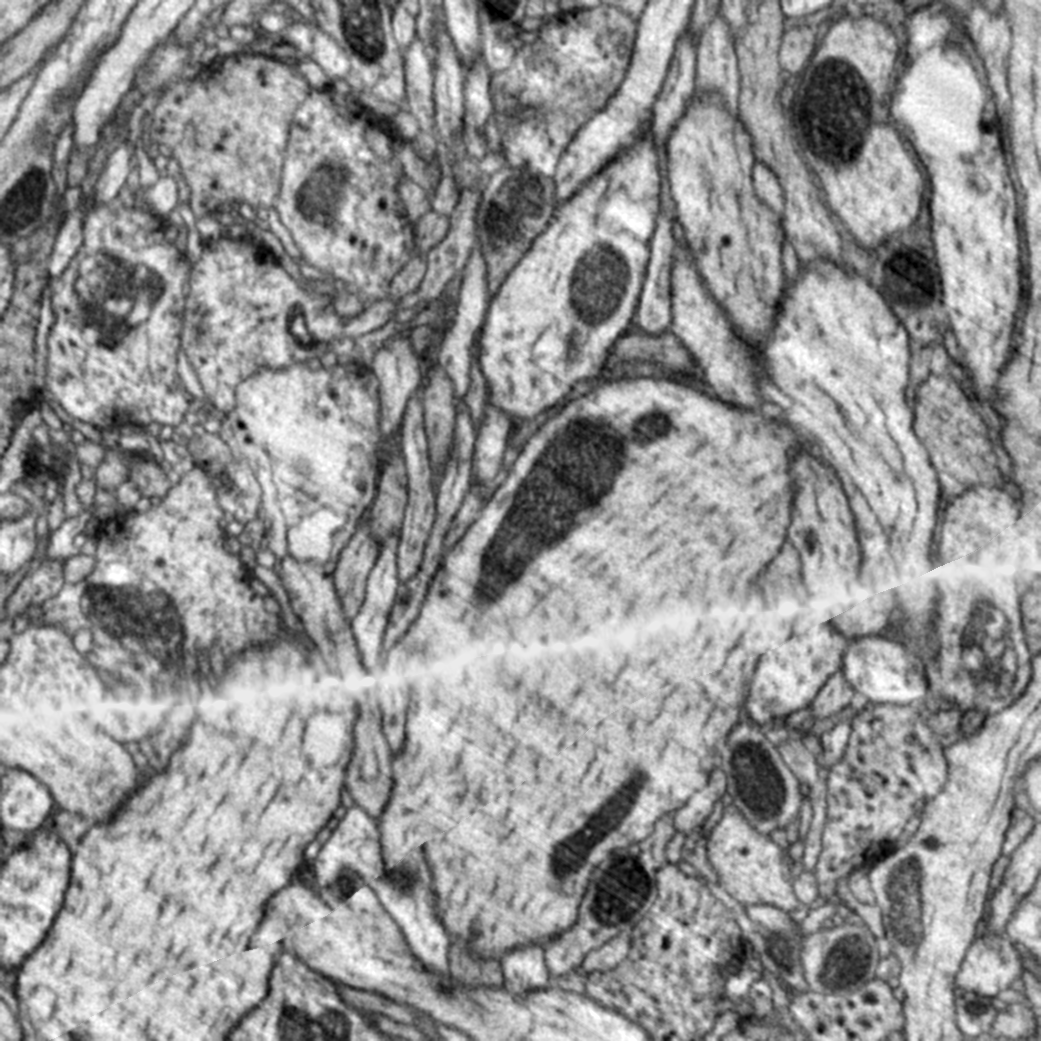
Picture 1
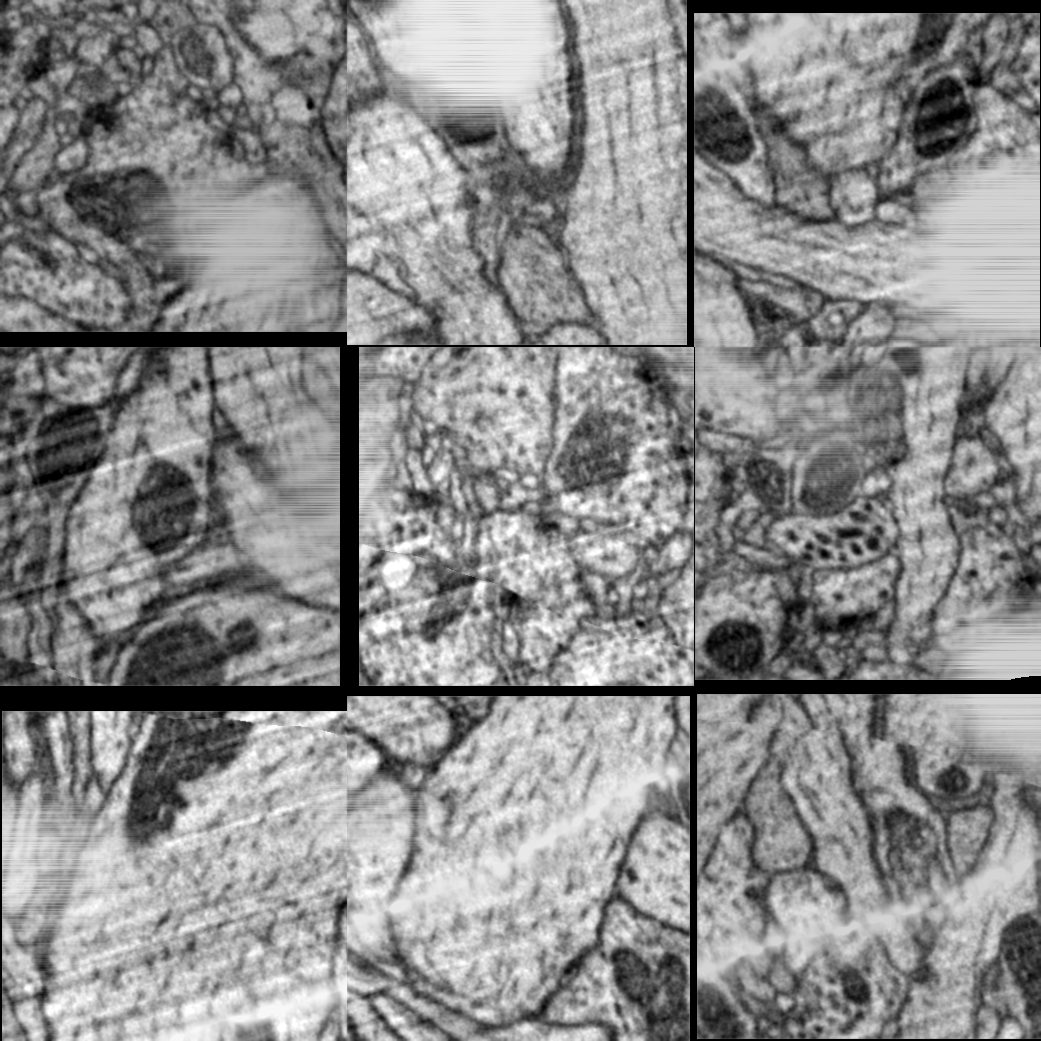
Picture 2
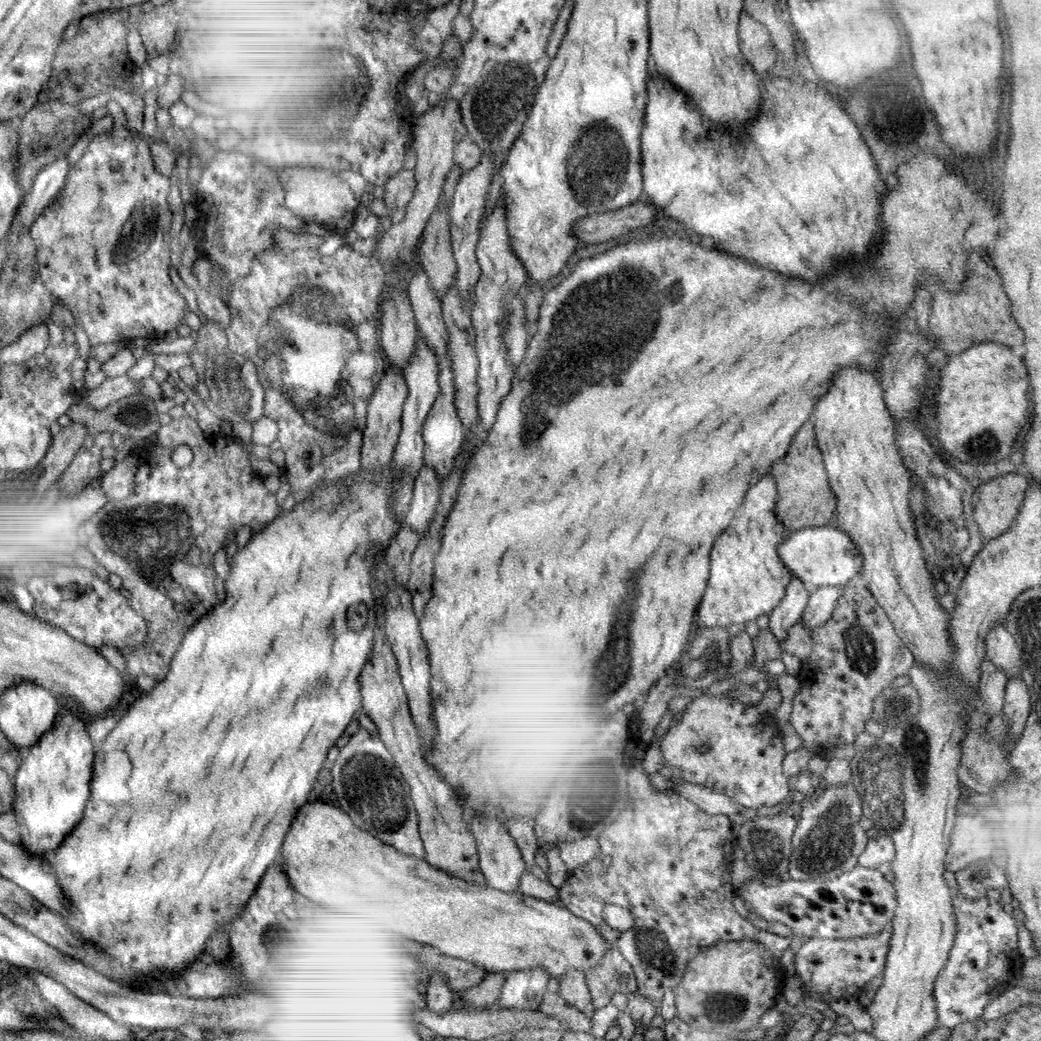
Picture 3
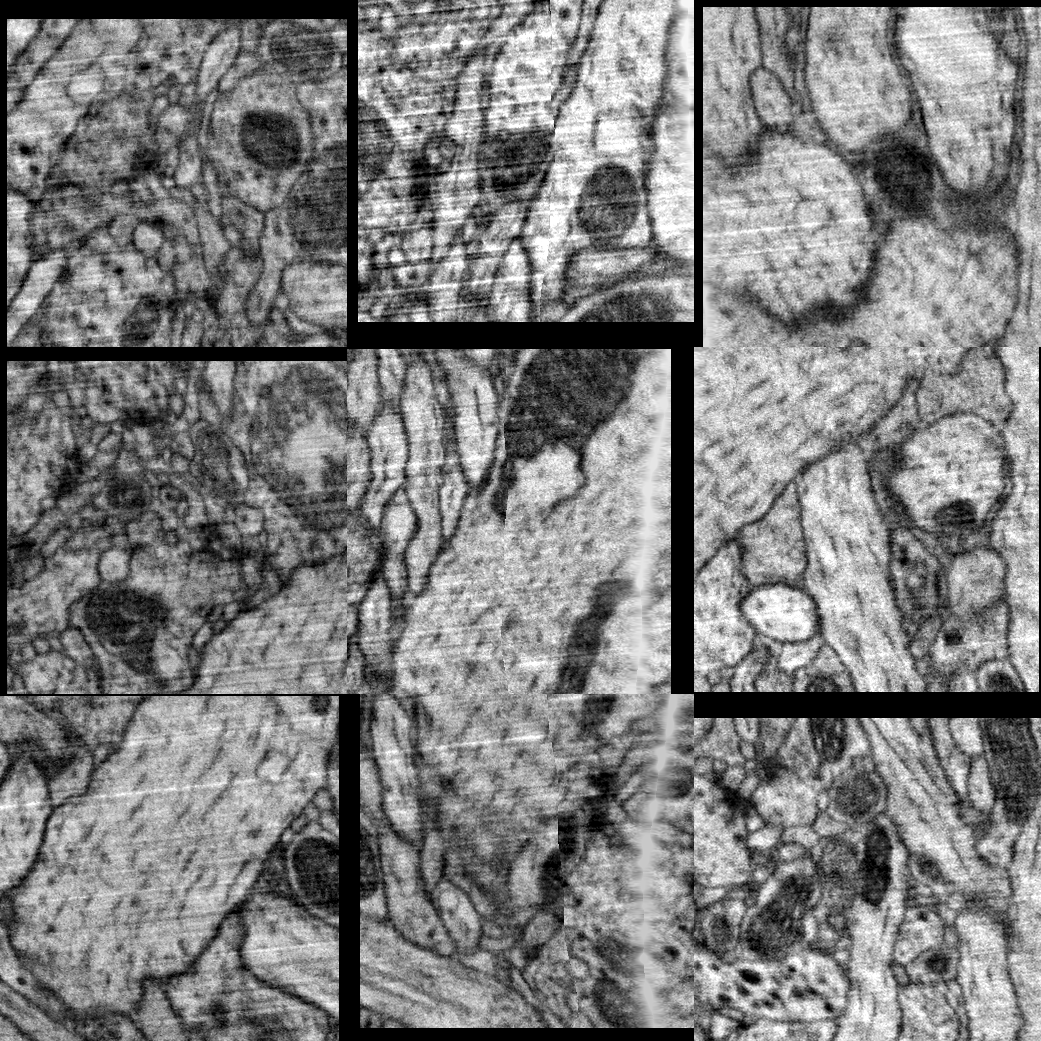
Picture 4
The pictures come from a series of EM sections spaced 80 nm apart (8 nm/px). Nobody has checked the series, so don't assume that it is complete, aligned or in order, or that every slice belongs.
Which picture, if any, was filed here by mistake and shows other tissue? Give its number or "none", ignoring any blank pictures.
none

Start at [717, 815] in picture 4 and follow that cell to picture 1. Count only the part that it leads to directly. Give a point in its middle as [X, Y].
[750, 869]

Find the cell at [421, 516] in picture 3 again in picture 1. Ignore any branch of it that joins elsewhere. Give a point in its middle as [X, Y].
[419, 515]

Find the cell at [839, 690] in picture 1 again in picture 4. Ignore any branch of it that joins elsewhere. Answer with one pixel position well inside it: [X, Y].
[742, 687]

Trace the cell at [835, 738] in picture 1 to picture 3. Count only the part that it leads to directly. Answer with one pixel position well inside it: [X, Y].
[820, 605]

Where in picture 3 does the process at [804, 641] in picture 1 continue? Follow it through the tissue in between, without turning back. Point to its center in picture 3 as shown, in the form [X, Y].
[746, 579]

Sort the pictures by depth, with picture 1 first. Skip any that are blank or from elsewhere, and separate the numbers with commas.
1, 2, 3, 4

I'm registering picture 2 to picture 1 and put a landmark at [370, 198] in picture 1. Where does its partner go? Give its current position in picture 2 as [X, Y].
[637, 450]

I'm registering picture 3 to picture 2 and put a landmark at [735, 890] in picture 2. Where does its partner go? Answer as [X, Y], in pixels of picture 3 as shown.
[763, 543]

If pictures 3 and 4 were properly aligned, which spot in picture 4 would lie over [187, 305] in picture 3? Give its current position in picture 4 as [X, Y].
[184, 389]

